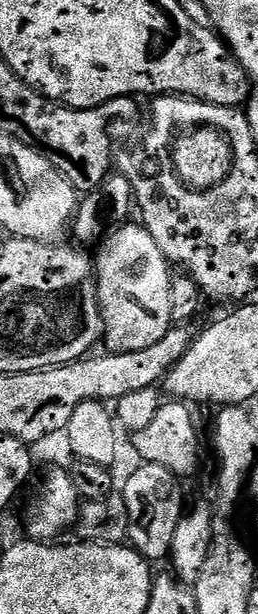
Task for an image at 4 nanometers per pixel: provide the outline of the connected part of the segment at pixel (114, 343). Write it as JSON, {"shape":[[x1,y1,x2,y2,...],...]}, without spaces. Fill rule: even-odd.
{"shape":[[135,224,136,226,124,226,121,230,116,230,108,239,103,239,104,247,97,253,94,258,94,265,98,275,98,293,100,295,100,311,102,312,102,320,104,321,104,333,102,335,103,345,108,345,107,349,114,354,125,354,126,352,138,352,144,346,150,344,158,344,158,340,162,340,162,336,166,336,168,329,173,326,174,319,170,312,170,284,174,277,170,264,166,260,166,256,162,256,162,248,158,248,158,244,154,244,154,236,150,236,150,232,143,224]]}

